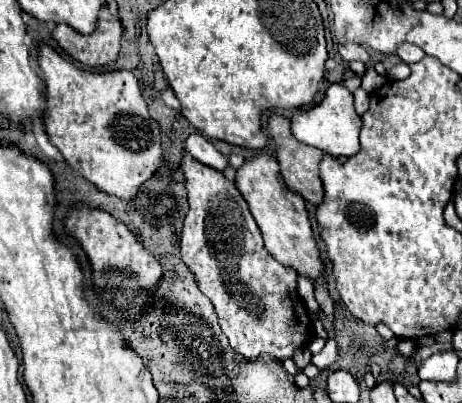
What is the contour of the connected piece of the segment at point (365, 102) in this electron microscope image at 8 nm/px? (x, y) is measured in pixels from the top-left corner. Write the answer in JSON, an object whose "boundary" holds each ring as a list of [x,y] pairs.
{"boundary":[[[359,88],[353,92],[353,96],[355,96],[355,110],[361,116],[369,108],[369,94],[363,88]]]}

